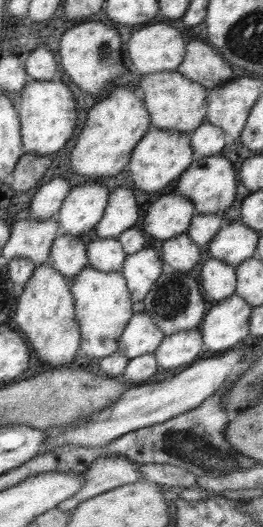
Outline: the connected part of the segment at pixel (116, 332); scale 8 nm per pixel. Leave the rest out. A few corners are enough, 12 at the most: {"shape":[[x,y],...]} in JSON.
{"shape":[[121,271],[68,279],[89,357],[119,350],[133,302]]}

